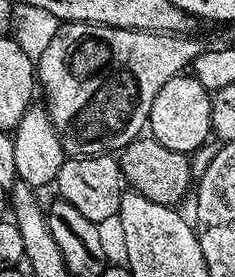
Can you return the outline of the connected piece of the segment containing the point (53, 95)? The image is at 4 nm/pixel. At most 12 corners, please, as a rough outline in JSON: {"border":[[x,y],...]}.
{"border":[[62,22],[35,79],[66,156],[117,153],[197,37]]}

